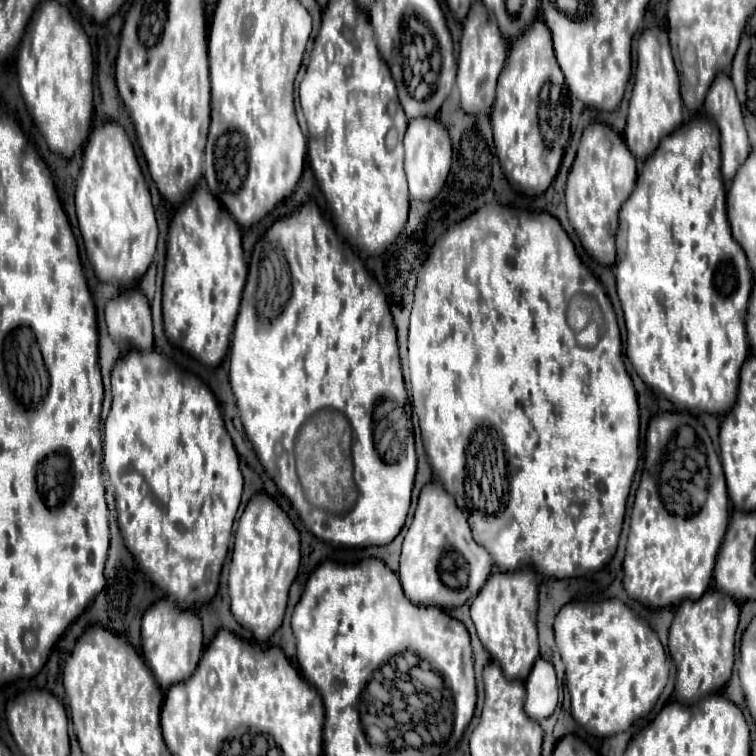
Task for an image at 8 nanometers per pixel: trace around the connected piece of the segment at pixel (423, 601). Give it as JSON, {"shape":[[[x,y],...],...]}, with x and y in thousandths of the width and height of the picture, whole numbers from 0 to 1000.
{"shape":[[[575,636],[565,639],[557,647],[546,689],[538,700],[536,713],[533,713],[528,766],[530,766],[536,787],[552,800],[575,800],[575,803],[583,803],[583,806],[607,803],[620,790],[628,790],[634,784],[634,779],[639,776],[639,771],[649,761],[649,755],[652,755],[649,734],[642,729],[642,724],[628,718],[623,700],[618,694],[618,687],[615,687],[612,676],[602,668],[602,660],[594,652],[589,652],[589,647],[583,642],[578,642]]]}

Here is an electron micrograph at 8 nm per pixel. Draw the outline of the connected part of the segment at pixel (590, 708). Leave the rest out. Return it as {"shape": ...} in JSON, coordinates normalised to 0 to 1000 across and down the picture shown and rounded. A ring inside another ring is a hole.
{"shape":[[[800,792],[790,800],[747,800],[734,816],[734,848],[747,877],[747,898],[755,919],[755,940],[766,959],[790,975],[808,975],[827,967],[840,951],[858,943],[882,906],[885,882],[880,858],[861,827],[837,811],[819,792]]]}

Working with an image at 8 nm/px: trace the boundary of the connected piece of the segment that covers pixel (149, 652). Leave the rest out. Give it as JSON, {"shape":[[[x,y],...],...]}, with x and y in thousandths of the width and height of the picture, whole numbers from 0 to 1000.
{"shape":[[[210,792],[192,808],[189,827],[187,827],[187,851],[189,851],[189,869],[200,882],[208,903],[221,911],[234,901],[242,901],[255,893],[266,861],[269,861],[269,829],[266,819],[258,808],[234,808],[226,792]]]}

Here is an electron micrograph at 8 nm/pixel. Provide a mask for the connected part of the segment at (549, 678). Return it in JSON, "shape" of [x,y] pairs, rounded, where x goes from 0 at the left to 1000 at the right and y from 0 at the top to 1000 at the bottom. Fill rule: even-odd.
{"shape":[[[710,872],[705,880],[705,888],[700,890],[700,898],[694,898],[694,943],[705,951],[726,948],[737,935],[739,922],[739,906],[734,896],[734,885],[729,874]]]}

